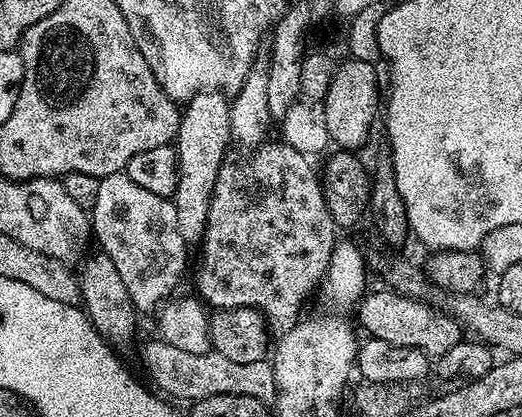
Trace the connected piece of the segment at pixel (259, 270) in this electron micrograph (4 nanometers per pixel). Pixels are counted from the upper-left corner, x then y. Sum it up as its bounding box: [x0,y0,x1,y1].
[196,139,336,334]

